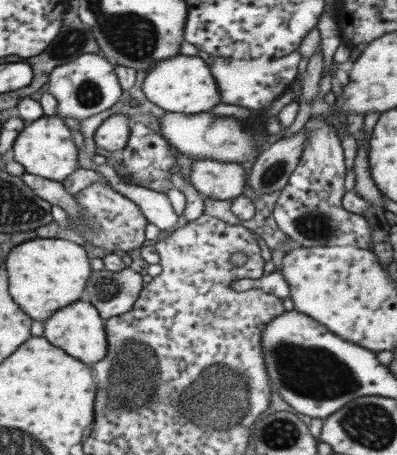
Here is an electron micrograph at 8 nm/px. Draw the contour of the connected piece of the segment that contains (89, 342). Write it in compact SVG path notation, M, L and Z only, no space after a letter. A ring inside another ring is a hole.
M84 297L74 304L53 313L43 322L43 336L57 348L63 349L69 356L85 364L92 365L107 356L106 319Z

